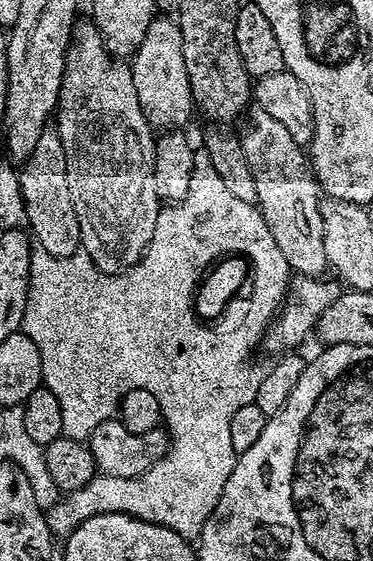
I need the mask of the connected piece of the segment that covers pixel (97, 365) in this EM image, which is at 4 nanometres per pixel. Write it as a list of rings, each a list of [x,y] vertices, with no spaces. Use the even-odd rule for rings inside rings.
[[[202,149],[195,152],[189,193],[166,208],[165,217],[160,217],[157,229],[153,229],[153,237],[143,258],[128,271],[107,275],[97,269],[86,253],[58,259],[42,249],[32,250],[27,282],[29,293],[21,330],[33,341],[41,355],[42,386],[50,389],[60,402],[62,438],[79,442],[86,440],[97,424],[104,423],[118,412],[120,401],[129,389],[149,391],[154,406],[161,409],[169,436],[166,455],[137,478],[104,476],[62,496],[57,505],[51,506],[45,513],[46,523],[54,538],[66,539],[77,525],[83,524],[89,517],[103,512],[120,512],[165,529],[173,529],[173,533],[185,540],[198,540],[238,459],[235,442],[229,438],[229,425],[235,414],[242,411],[245,405],[255,402],[257,397],[261,371],[251,364],[253,356],[247,352],[247,347],[250,344],[256,348],[260,346],[260,340],[287,298],[287,285],[292,278],[291,266],[285,261],[277,241],[273,241],[273,233],[269,233],[269,225],[265,225],[258,206],[240,201],[225,186],[225,181],[221,181],[217,169],[213,169],[206,151]],[[227,247],[239,247],[239,251],[246,251],[255,259],[258,288],[251,306],[251,319],[247,319],[247,332],[252,335],[251,339],[215,339],[215,336],[199,331],[199,327],[191,323],[191,283],[195,283],[199,267],[203,267],[211,255],[227,251]]]

